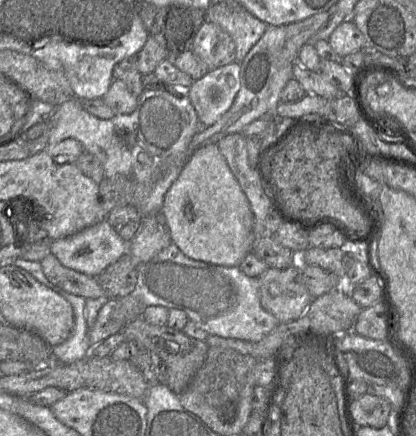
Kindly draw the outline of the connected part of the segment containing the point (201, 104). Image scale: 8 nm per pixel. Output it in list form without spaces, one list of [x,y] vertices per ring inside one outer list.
[[[233,61],[209,70],[188,88],[187,97],[202,127],[213,125],[230,109],[240,88],[239,73],[240,63]]]

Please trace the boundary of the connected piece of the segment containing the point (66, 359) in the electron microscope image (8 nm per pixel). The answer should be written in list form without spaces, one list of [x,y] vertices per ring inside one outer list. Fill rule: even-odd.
[[[38,262],[38,281],[63,296],[74,311],[74,328],[70,337],[62,344],[53,347],[54,362],[70,364],[90,354],[91,344],[88,339],[88,328],[85,316],[85,298],[71,294],[52,284],[44,275]]]

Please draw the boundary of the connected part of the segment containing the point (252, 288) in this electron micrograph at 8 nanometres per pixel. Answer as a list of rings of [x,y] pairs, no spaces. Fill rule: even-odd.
[[[172,242],[149,261],[138,266],[138,286],[134,294],[138,295],[144,306],[181,309],[199,328],[223,338],[258,342],[279,324],[260,303],[258,278],[247,276],[238,266],[227,267],[190,259]]]

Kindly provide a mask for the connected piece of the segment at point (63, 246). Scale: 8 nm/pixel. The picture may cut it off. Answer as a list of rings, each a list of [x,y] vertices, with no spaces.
[[[105,219],[76,234],[52,241],[50,243],[50,252],[66,268],[96,278],[109,265],[127,253],[127,243]]]

